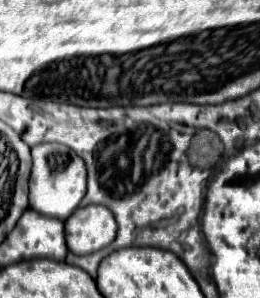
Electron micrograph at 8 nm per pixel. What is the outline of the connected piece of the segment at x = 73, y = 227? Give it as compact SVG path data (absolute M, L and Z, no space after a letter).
M78 208L66 222L66 246L72 254L84 256L98 252L116 238L116 222L108 208Z

